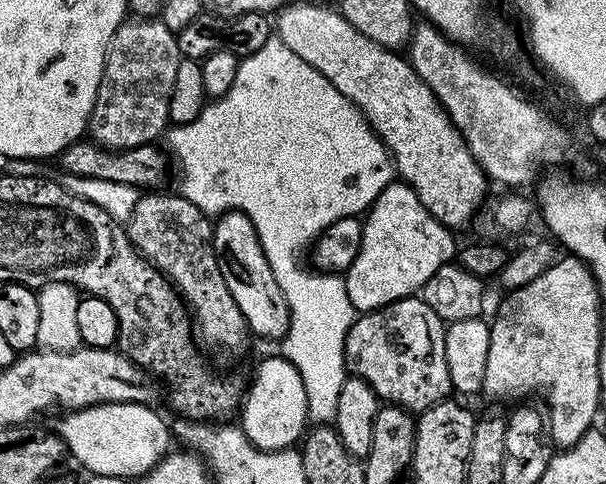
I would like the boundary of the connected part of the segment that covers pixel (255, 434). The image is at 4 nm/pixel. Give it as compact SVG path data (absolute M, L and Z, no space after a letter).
M281 355L264 359L256 370L252 385L249 388L247 385L238 412L238 424L244 429L246 438L253 446L264 451L293 447L305 433L307 415L308 399L301 372Z

